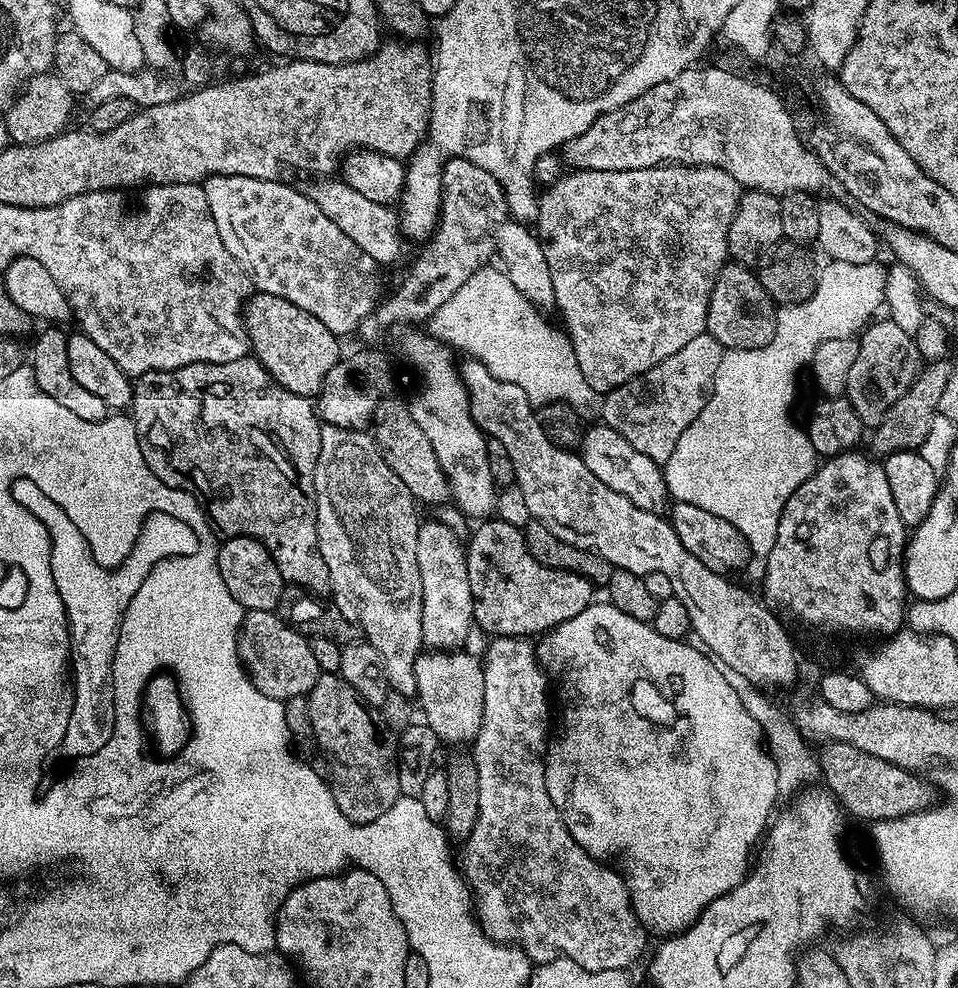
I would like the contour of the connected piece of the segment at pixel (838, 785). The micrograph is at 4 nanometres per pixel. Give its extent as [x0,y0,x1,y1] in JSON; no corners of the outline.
[818,743,933,822]

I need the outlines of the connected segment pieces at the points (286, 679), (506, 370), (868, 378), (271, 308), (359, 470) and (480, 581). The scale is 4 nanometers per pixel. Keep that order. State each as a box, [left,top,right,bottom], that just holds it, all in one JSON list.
[[240,612,321,702],[430,266,602,418],[846,318,922,426],[243,291,341,397],[314,424,424,698],[466,518,594,638]]

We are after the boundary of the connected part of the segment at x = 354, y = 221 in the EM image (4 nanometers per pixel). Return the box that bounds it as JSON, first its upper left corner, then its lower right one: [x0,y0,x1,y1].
[306,178,405,266]

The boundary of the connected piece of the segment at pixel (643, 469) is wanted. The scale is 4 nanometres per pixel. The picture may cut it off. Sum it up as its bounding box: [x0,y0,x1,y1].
[578,422,670,512]

